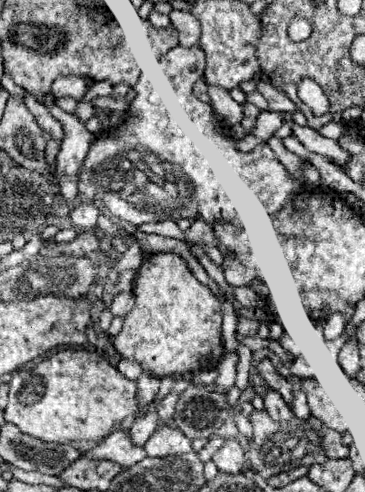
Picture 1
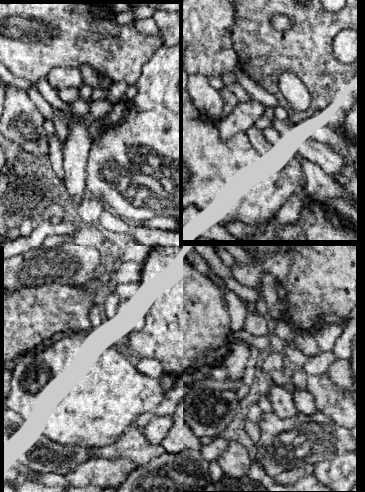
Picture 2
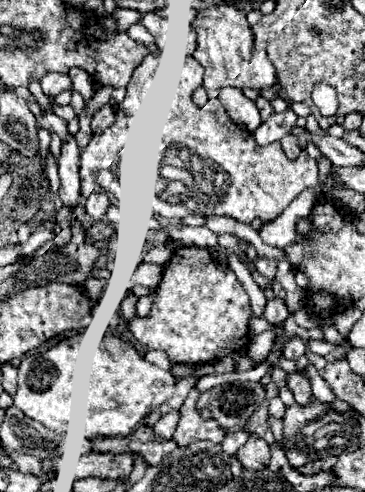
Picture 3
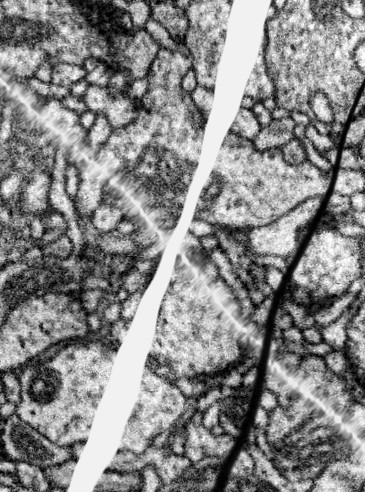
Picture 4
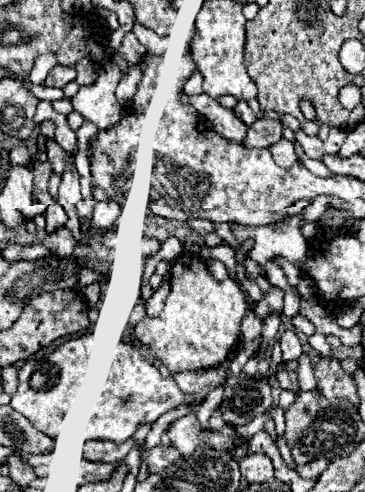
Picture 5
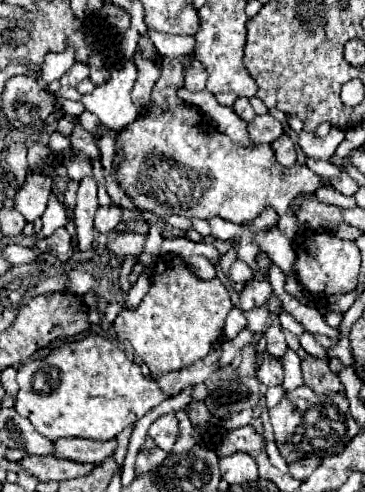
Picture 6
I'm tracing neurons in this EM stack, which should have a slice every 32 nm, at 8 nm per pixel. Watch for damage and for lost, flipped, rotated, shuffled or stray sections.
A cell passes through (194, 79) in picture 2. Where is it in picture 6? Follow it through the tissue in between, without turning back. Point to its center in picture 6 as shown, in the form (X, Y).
(224, 118)

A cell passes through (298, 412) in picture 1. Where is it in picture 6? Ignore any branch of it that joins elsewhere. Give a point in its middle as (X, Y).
(293, 378)

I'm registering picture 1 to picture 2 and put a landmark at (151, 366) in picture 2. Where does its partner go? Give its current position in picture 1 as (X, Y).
(132, 368)

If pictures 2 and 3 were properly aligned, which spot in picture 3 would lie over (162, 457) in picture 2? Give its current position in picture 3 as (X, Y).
(174, 451)

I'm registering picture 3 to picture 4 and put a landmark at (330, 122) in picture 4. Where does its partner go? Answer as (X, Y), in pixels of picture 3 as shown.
(332, 115)

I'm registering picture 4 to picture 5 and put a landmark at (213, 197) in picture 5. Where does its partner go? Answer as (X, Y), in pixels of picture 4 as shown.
(224, 196)

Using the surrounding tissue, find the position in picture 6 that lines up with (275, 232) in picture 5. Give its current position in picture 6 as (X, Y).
(258, 230)

